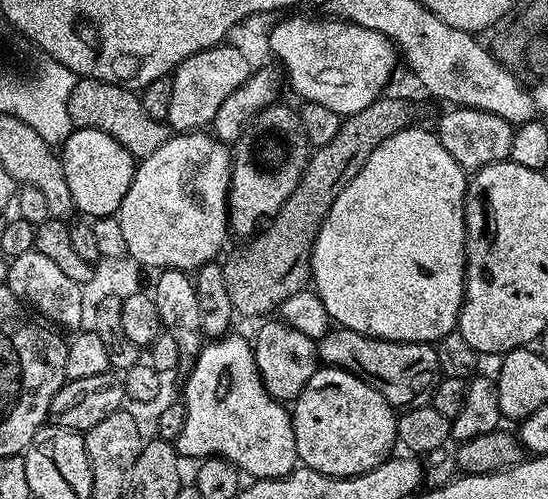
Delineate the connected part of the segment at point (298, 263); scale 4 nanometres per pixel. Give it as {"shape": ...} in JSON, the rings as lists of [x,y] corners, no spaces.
{"shape":[[[381,97],[379,99],[375,99],[373,103],[366,105],[366,109],[358,109],[358,113],[347,116],[347,118],[341,122],[340,128],[338,129],[338,137],[334,137],[334,141],[330,141],[330,145],[315,148],[314,154],[308,160],[308,168],[304,171],[304,176],[300,178],[300,184],[296,186],[294,193],[290,193],[290,197],[286,200],[286,202],[284,202],[279,213],[271,216],[269,223],[272,224],[270,224],[268,228],[265,226],[263,230],[261,230],[259,234],[257,234],[255,238],[249,242],[253,242],[249,245],[249,247],[242,248],[241,251],[229,261],[229,263],[225,262],[223,264],[224,276],[226,277],[226,289],[230,289],[230,301],[232,302],[233,308],[235,308],[239,314],[241,311],[244,315],[264,315],[260,317],[271,316],[268,314],[270,314],[271,311],[273,314],[273,312],[275,312],[282,305],[282,301],[286,301],[286,297],[294,297],[294,293],[305,290],[305,288],[309,286],[310,276],[312,273],[312,250],[314,249],[314,241],[318,237],[318,229],[322,225],[322,221],[326,217],[326,213],[330,213],[330,205],[334,205],[334,201],[338,201],[338,193],[342,193],[342,189],[346,189],[346,185],[350,185],[350,181],[357,175],[357,173],[359,173],[362,169],[362,165],[366,165],[366,161],[370,157],[370,153],[374,153],[374,149],[378,149],[378,145],[382,145],[382,141],[386,141],[386,137],[394,137],[394,133],[404,131],[407,127],[413,126],[414,119],[412,119],[411,105],[404,99],[388,98],[389,97]]]}

